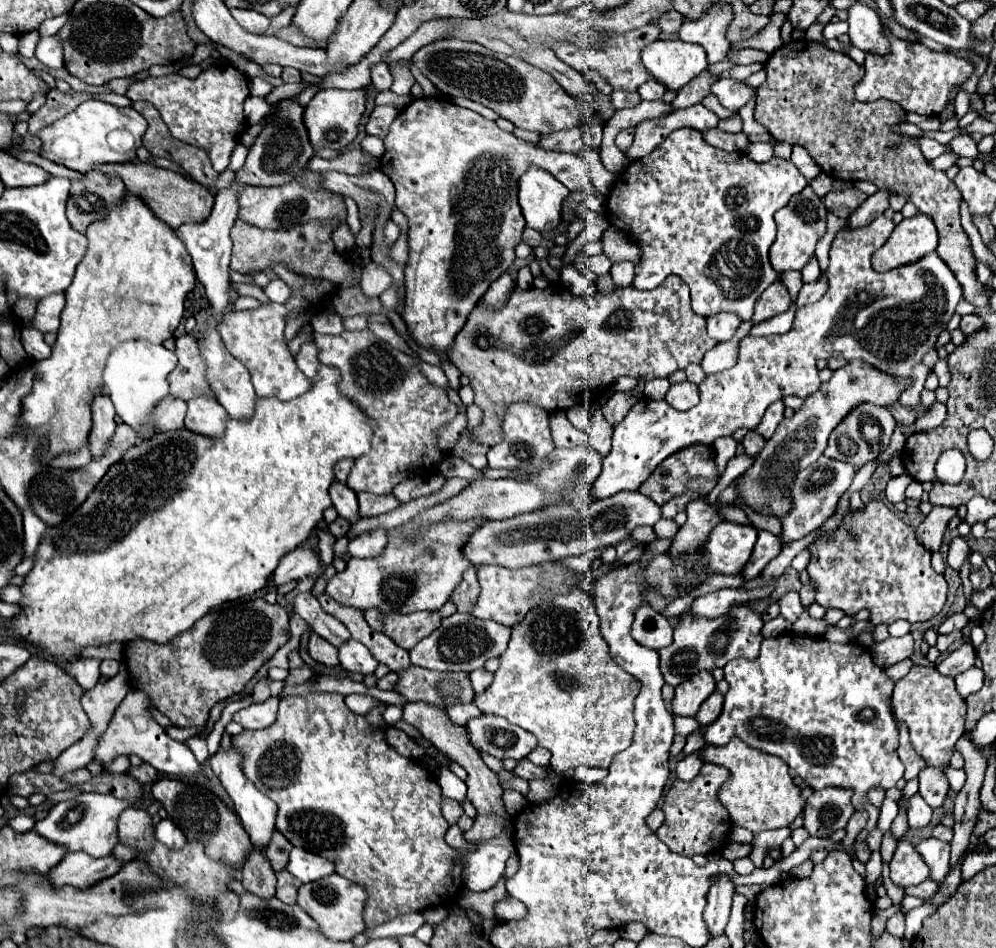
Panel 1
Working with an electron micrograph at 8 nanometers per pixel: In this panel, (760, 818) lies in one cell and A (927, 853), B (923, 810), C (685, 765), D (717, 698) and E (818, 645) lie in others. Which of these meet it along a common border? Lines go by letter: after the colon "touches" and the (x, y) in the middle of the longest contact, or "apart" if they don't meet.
A: apart
B: apart
C: touches (700, 758)
D: apart
E: touches (753, 747)

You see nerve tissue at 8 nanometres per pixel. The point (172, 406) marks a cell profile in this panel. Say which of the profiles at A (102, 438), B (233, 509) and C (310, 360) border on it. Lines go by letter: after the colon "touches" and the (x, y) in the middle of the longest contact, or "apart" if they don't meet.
A: apart
B: touches (169, 430)
C: apart

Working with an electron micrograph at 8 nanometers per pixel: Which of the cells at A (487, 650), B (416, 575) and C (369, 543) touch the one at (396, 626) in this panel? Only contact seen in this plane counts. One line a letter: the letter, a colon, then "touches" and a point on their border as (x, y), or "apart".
A: touches (427, 635)
B: touches (410, 613)
C: apart

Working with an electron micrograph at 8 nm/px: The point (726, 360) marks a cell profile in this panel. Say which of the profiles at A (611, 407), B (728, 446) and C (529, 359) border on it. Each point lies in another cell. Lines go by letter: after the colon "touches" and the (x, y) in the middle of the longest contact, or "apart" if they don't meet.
A: apart
B: apart
C: touches (707, 351)

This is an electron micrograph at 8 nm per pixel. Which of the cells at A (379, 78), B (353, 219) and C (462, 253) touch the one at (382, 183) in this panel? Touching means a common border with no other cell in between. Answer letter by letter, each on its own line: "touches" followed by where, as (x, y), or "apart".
A: apart
B: touches (354, 201)
C: touches (391, 182)

